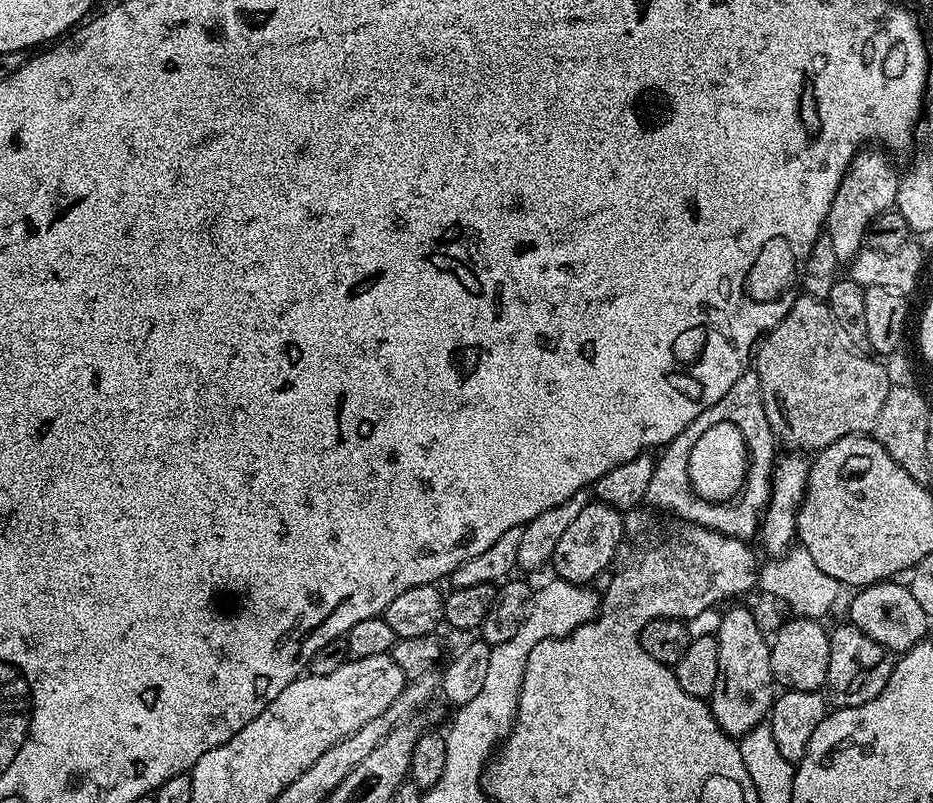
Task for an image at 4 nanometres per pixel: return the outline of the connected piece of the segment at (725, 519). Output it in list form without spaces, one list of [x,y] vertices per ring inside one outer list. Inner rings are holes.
[[[754,370],[744,371],[738,378],[738,382],[734,382],[734,386],[730,386],[730,390],[726,390],[726,394],[722,394],[722,398],[718,402],[714,402],[714,406],[702,410],[702,414],[698,414],[698,418],[694,418],[694,422],[690,422],[686,426],[686,430],[682,430],[671,442],[663,445],[662,451],[659,453],[661,456],[655,457],[656,465],[654,466],[654,474],[650,478],[647,503],[649,505],[652,503],[653,509],[661,508],[661,510],[656,509],[661,513],[668,512],[664,514],[684,512],[680,519],[684,522],[688,522],[692,516],[696,516],[696,506],[700,506],[700,499],[692,491],[692,483],[688,477],[690,450],[694,450],[694,442],[698,442],[698,438],[702,434],[706,434],[706,430],[710,430],[710,426],[718,426],[718,422],[740,424],[741,421],[745,440],[754,442],[754,447],[750,452],[746,494],[741,495],[736,500],[740,508],[734,507],[732,503],[732,512],[716,512],[716,531],[745,542],[755,541],[765,510],[761,508],[760,504],[767,501],[772,494],[772,470],[775,467],[775,458],[778,454],[778,451],[776,452],[778,441],[772,434],[770,422],[766,422],[766,410],[762,406],[762,390],[758,382],[758,374]]]

